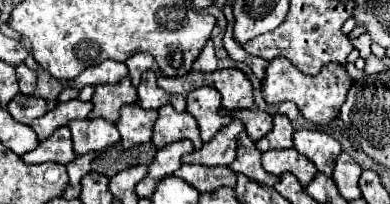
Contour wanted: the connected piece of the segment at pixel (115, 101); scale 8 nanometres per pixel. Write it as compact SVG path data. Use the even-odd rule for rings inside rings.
M124 77L114 85L98 85L92 97L94 109L88 117L102 117L110 123L116 123L120 117L120 109L128 103L136 103L138 95L130 83L130 77Z

